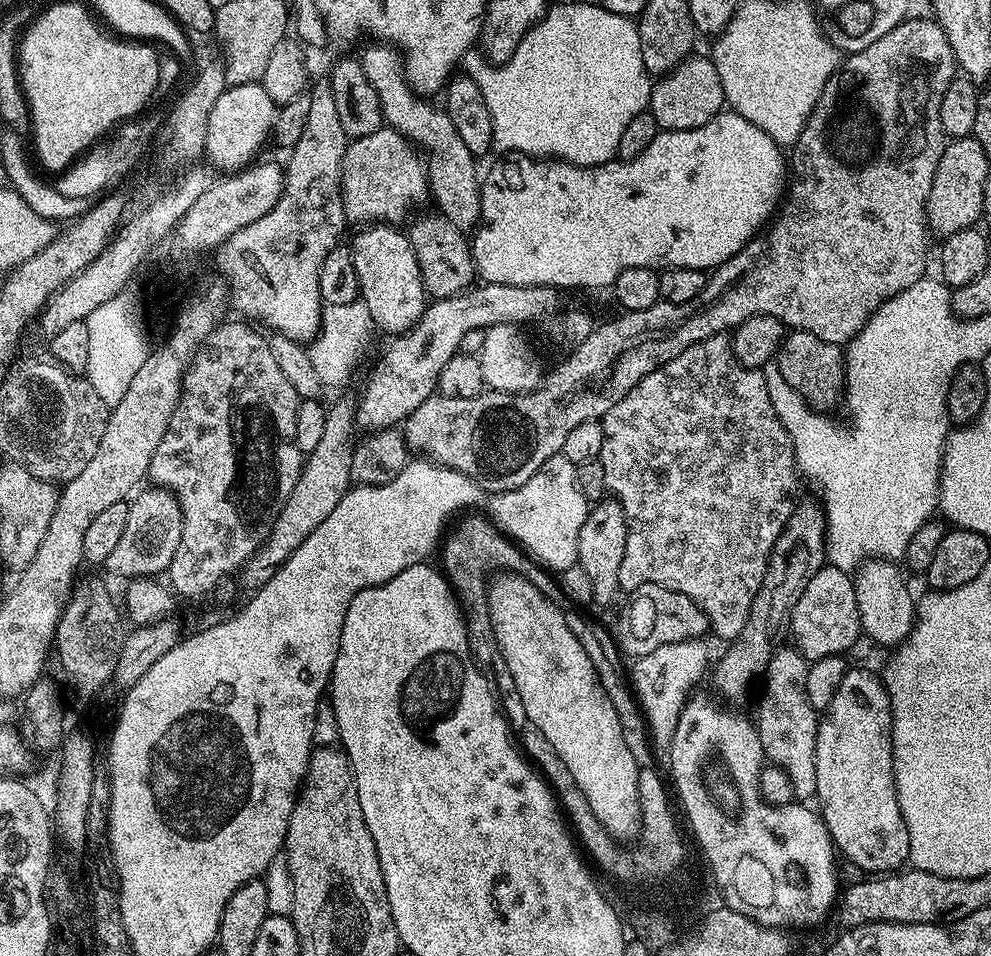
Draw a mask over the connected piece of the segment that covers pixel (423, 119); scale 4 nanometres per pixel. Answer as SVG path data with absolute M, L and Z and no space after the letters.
M372 42L364 53L359 53L362 70L366 78L377 91L381 100L383 123L408 137L413 145L426 153L426 167L431 199L436 199L439 215L447 216L448 221L462 230L475 229L480 223L480 186L481 173L476 173L477 157L466 150L466 145L454 130L447 111L443 107L435 108L431 99L425 98L408 85L404 75L403 55L387 42Z

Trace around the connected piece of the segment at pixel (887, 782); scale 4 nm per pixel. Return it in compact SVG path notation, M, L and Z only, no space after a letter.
M849 667L848 672L842 678L838 691L834 693L834 702L823 709L818 720L818 734L816 735L816 769L818 770L818 786L816 787L815 799L820 800L818 811L829 834L832 835L832 843L838 849L839 855L844 856L856 868L861 868L864 874L891 874L903 869L909 863L908 851L910 850L910 836L906 830L906 824L902 818L902 810L898 806L898 794L894 786L894 762L892 761L892 707L888 691L884 689L884 681L879 675L867 672L864 668Z

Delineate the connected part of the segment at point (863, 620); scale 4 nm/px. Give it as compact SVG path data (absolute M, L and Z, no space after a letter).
M875 558L864 561L854 573L860 630L876 644L899 646L912 633L912 624L916 621L917 601L912 600L908 588L904 585L905 573L900 573L901 565L890 560Z

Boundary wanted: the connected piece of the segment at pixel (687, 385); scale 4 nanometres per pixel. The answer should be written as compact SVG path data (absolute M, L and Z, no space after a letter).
M721 334L711 336L702 342L698 342L694 346L690 346L690 350L682 350L682 354L678 354L678 358L670 358L670 362L666 362L661 368L656 368L650 374L646 374L646 378L642 378L642 382L638 382L638 386L634 386L634 390L630 390L630 394L626 394L626 398L622 398L622 402L618 402L618 406L610 406L610 410L604 415L602 421L604 426L604 437L602 438L602 454L599 460L602 462L602 470L606 470L606 486L608 492L620 503L622 510L626 514L626 526L628 533L626 534L626 554L622 558L622 570L618 570L618 582L621 589L625 593L632 593L638 586L643 584L657 584L658 586L666 586L670 590L674 590L678 594L686 594L686 598L690 598L701 608L708 616L708 623L711 631L717 632L724 639L724 642L731 642L742 634L742 630L746 626L748 617L750 616L750 606L754 602L754 598L758 594L758 590L762 586L762 578L768 569L768 559L774 550L774 546L778 542L778 538L782 534L782 530L787 526L788 519L792 517L794 507L794 499L792 495L796 492L796 480L798 481L798 469L796 459L794 458L794 450L790 438L786 434L786 430L782 426L782 422L778 418L778 414L774 414L774 406L770 402L770 390L766 390L766 378L763 371L758 368L747 368L738 362L738 358L734 358L732 353L732 341L727 335Z

